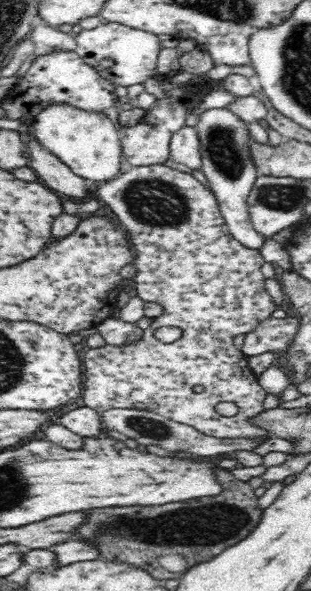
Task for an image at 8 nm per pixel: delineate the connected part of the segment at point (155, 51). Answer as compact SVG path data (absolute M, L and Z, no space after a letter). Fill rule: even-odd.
M108 23L100 24L94 30L82 30L80 34L74 35L74 40L76 54L88 65L96 67L98 75L115 85L134 86L146 82L150 76L157 77L158 58L164 48L160 45L158 36L150 32ZM103 59L114 61L114 66L107 69L101 67L99 63Z

